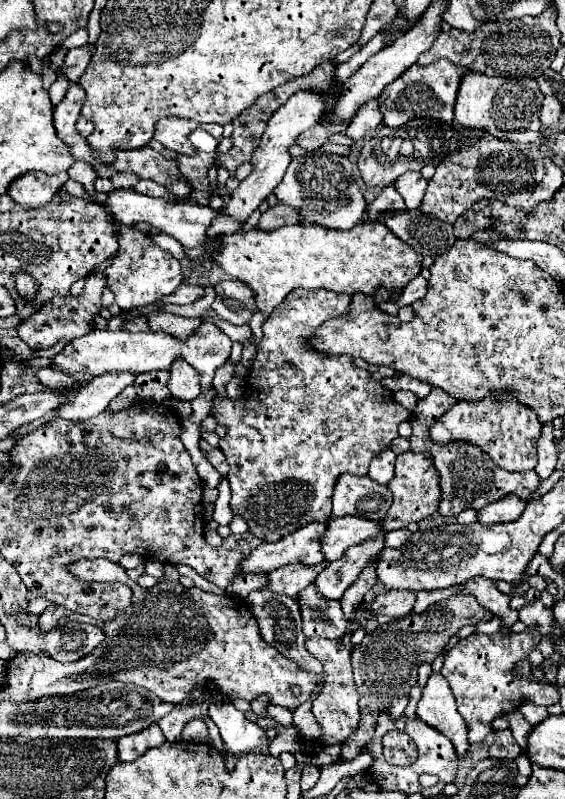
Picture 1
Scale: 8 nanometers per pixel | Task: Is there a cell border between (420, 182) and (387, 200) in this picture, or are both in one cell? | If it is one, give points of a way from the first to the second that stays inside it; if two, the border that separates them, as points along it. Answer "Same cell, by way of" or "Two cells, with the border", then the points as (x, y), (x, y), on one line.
Two cells, with the border (393, 183), (395, 190), (397, 190), (397, 192), (401, 194), (402, 199), (405, 201), (406, 209)

